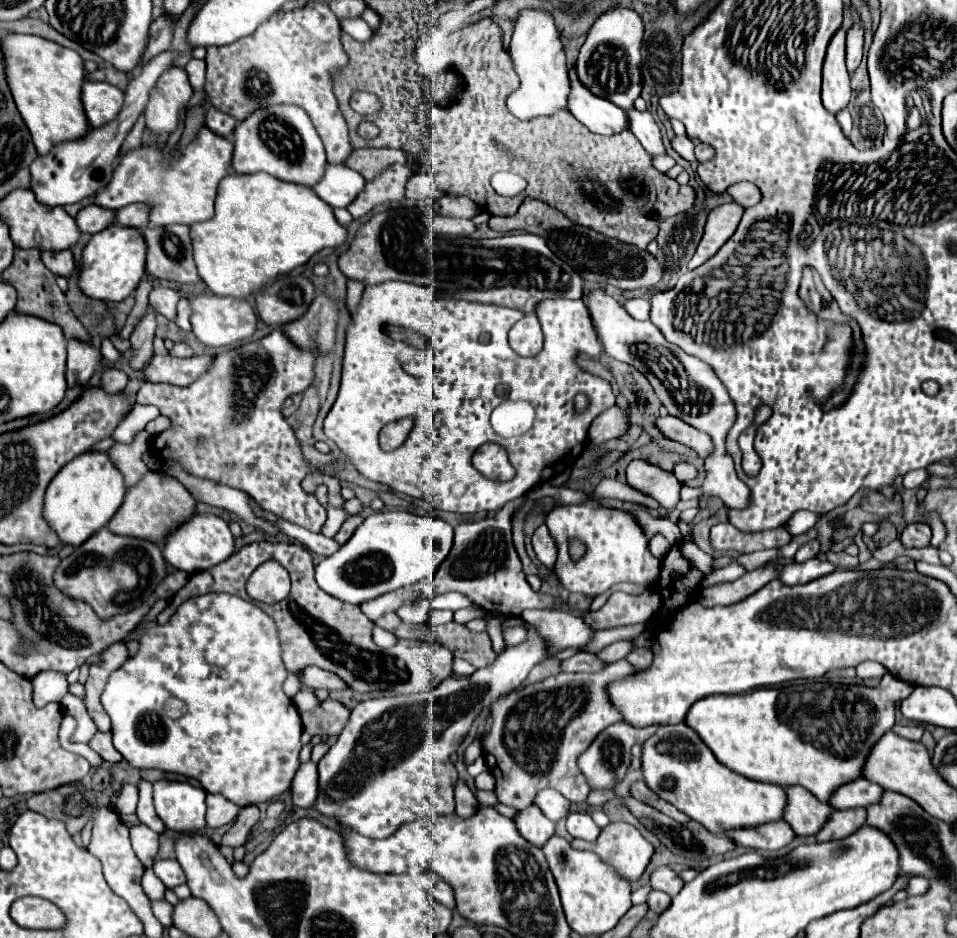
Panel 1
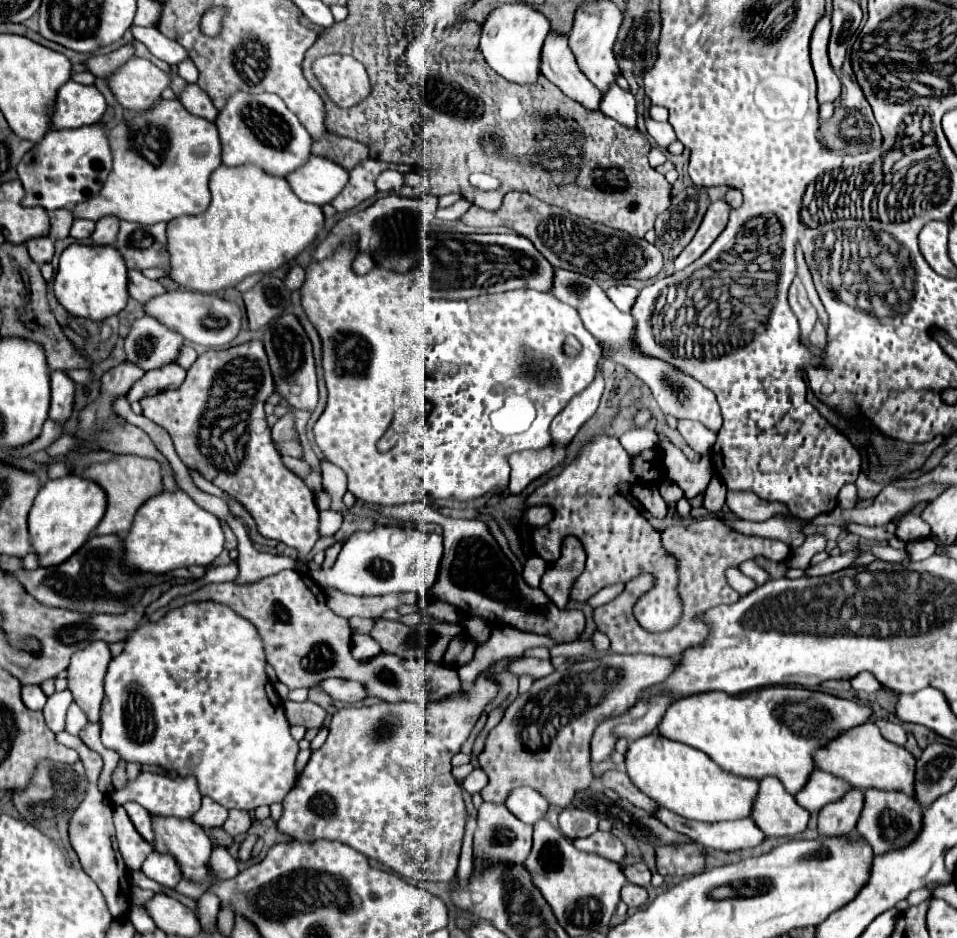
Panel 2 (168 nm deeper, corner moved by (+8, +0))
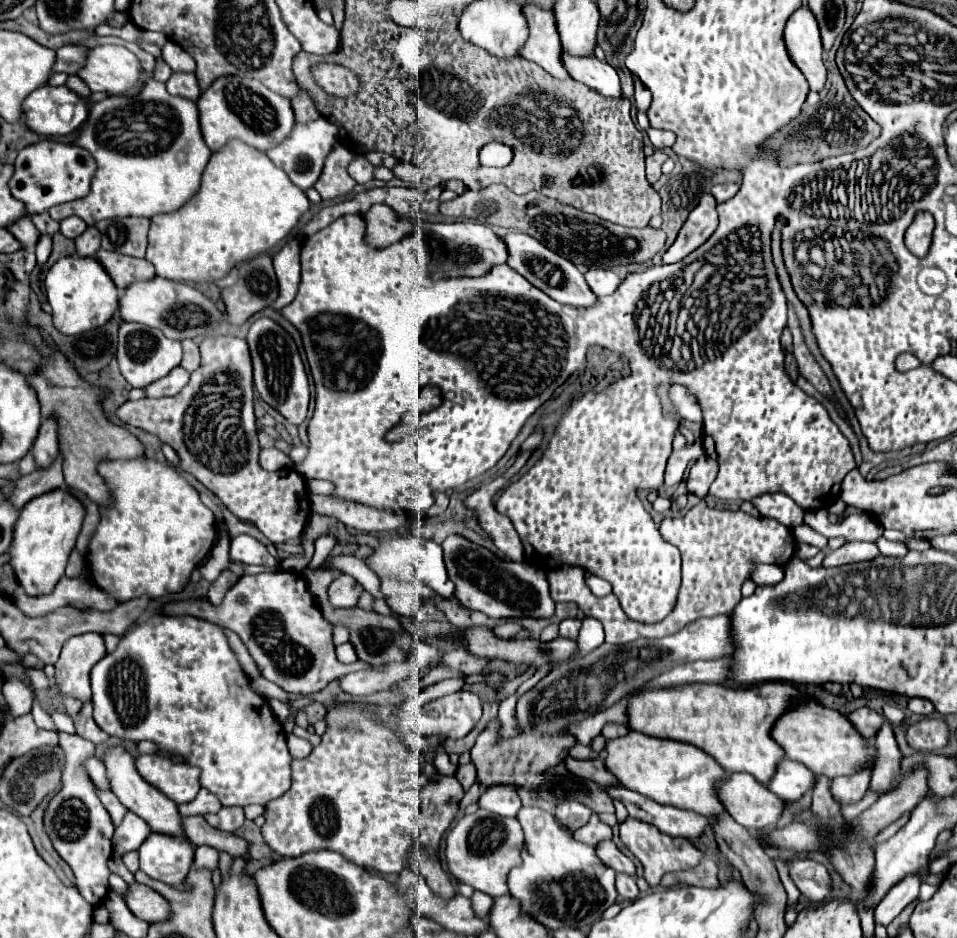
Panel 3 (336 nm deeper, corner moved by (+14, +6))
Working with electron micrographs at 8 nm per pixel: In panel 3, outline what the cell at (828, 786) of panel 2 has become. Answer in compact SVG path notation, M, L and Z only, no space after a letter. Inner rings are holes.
M784 758L782 764L778 764L778 772L774 774L774 780L770 780L770 792L774 792L784 802L798 800L804 796L806 790L814 786L814 774L794 760Z

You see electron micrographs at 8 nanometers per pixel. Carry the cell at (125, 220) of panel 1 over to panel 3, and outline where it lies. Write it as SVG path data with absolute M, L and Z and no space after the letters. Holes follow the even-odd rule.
M90 226L90 228L86 228L86 232L82 236L78 236L74 240L74 244L76 244L76 254L78 256L84 256L84 258L94 256L100 248L100 234L94 226Z

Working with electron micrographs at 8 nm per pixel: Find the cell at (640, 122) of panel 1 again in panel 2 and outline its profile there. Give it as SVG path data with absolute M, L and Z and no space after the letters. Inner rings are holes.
M612 84L608 94L602 96L600 110L622 126L636 128L636 100L630 92L622 90L618 84Z

